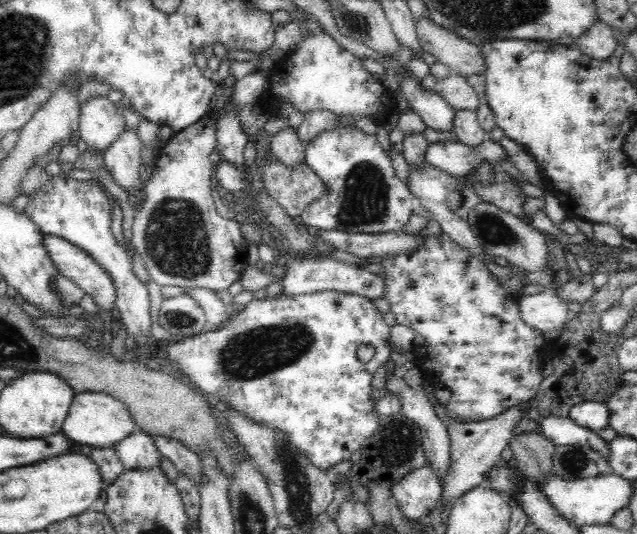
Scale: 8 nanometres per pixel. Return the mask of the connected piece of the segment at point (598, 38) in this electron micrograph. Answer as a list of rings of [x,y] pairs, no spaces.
[[[598,20],[578,39],[576,46],[590,58],[606,60],[614,54],[619,43],[612,27]]]

